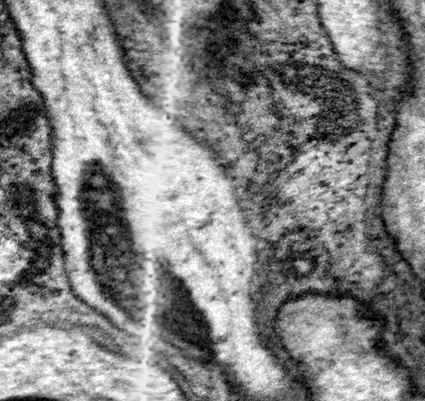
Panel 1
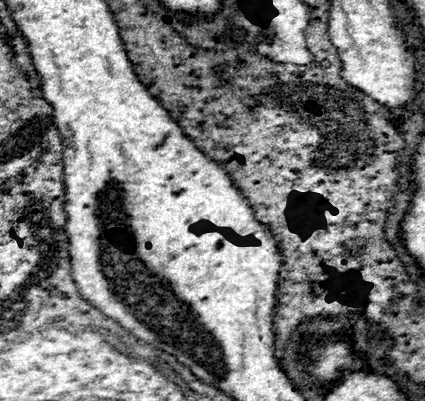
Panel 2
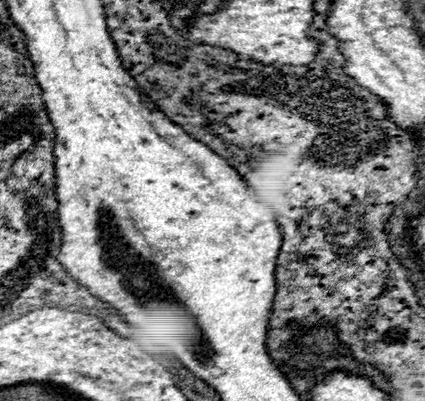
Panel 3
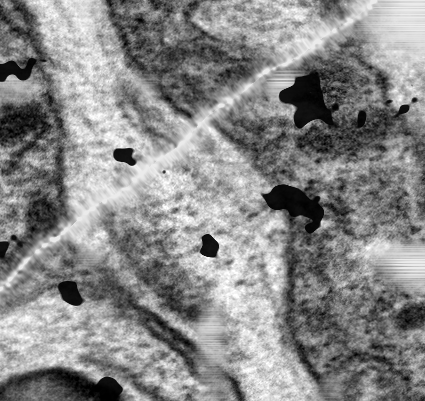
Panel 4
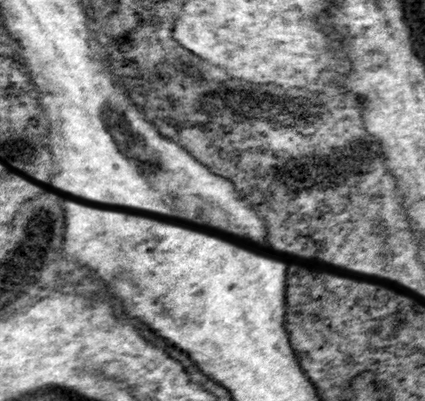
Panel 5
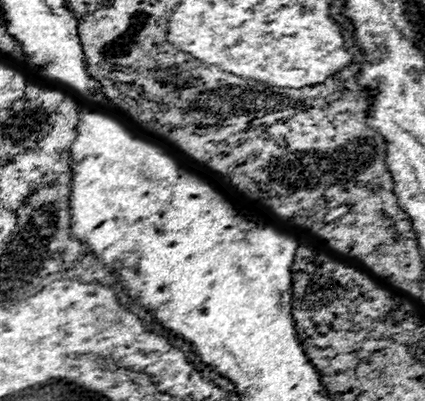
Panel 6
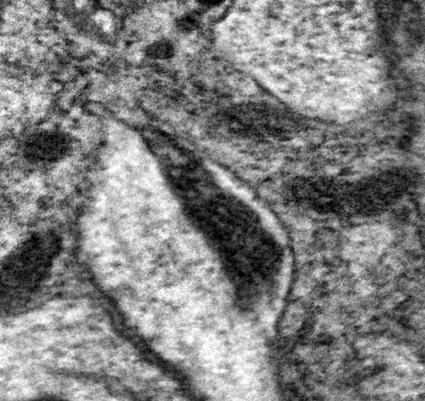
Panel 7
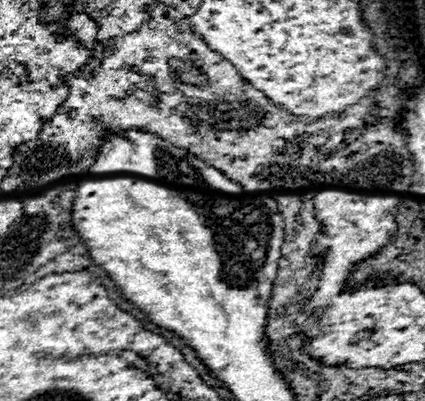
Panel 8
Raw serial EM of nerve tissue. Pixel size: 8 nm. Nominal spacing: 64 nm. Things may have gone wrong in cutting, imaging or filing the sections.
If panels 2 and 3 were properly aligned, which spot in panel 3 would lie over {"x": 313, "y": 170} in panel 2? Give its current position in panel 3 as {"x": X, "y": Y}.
{"x": 313, "y": 157}

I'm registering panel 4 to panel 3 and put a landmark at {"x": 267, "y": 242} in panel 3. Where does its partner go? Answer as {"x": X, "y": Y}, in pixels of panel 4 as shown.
{"x": 273, "y": 225}

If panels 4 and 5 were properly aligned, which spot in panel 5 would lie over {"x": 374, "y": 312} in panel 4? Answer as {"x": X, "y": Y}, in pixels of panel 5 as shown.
{"x": 369, "y": 312}

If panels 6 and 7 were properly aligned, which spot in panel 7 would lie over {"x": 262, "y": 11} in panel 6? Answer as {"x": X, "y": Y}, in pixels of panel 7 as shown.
{"x": 303, "y": 34}

